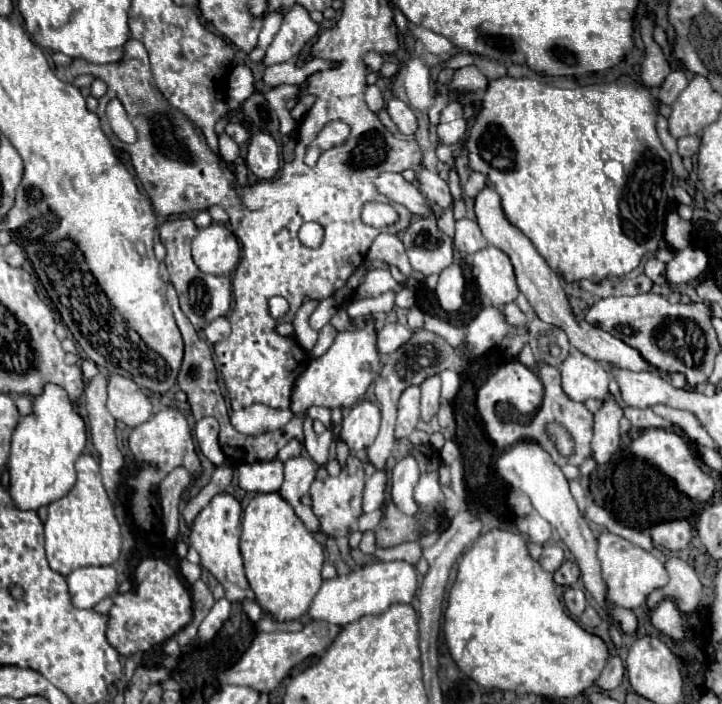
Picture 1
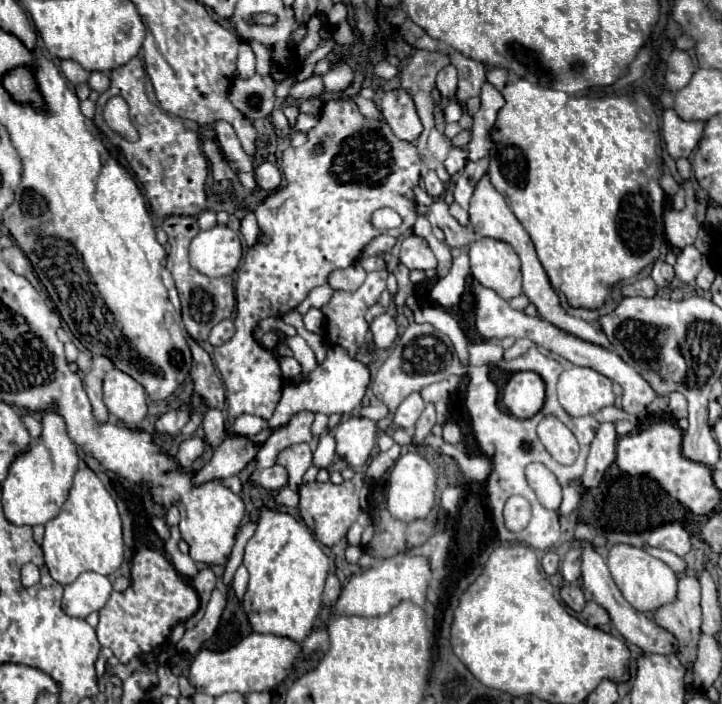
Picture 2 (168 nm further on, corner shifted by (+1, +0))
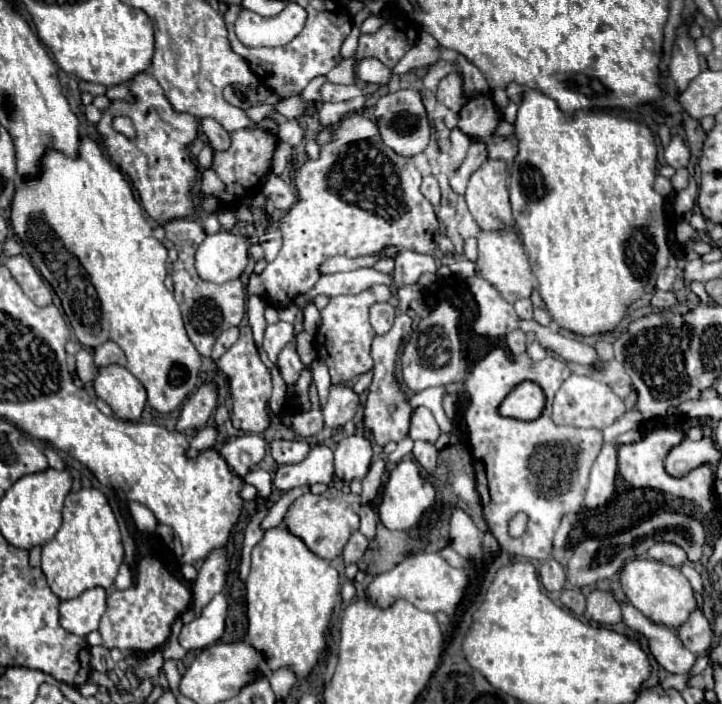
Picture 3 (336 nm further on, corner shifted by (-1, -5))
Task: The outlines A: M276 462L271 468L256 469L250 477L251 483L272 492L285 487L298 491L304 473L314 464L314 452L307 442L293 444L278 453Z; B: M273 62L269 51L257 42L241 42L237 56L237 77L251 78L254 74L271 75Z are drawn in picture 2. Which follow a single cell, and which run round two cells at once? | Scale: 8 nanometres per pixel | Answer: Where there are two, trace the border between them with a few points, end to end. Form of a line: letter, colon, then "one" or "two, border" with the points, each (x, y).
A: two, border (277, 464), (282, 464), (287, 470), (286, 486)
B: two, border (249, 43), (249, 47), (254, 54), (254, 68), (257, 72)

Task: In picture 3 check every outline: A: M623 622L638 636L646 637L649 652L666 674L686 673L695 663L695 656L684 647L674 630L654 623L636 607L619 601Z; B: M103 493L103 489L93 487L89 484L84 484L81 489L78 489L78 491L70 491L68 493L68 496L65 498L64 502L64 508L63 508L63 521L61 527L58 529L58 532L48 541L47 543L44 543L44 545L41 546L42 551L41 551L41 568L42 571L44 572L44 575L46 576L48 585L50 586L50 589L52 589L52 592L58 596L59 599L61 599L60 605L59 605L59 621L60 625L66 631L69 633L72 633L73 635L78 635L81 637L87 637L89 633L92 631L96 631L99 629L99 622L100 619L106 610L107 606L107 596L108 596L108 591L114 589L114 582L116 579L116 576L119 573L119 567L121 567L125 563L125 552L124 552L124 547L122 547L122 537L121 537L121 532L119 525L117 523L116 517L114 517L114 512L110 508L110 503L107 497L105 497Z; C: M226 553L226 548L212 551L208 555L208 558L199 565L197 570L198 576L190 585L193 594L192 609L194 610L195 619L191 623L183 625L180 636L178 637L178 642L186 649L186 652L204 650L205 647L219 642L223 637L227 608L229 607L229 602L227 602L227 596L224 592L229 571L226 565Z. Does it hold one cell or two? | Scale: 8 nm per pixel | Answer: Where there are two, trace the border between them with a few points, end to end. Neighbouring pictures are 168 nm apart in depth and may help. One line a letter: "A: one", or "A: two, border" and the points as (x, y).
A: one
B: two, border (107, 591), (102, 586), (96, 585), (86, 588), (76, 596), (65, 598), (61, 601)
C: two, border (223, 591), (218, 592), (201, 609), (201, 613), (195, 617)

